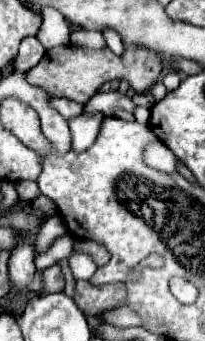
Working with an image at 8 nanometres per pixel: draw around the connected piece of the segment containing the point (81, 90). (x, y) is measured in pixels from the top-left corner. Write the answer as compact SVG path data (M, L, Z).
M60 46L48 50L46 56L50 58L50 62L44 62L42 58L38 66L26 72L26 80L46 90L50 98L68 98L80 104L86 104L100 90L102 84L122 78L125 78L137 93L144 93L157 81L162 72L162 56L146 48L126 48L122 56L116 56L108 48L90 50L80 46Z

